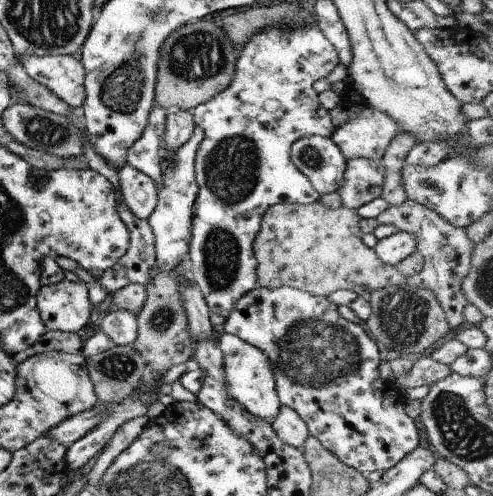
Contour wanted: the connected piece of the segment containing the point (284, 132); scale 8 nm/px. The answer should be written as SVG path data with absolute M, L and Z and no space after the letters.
M311 17L304 26L296 26L296 28L288 28L288 26L276 28L276 26L270 24L268 28L256 32L256 34L244 44L244 48L238 52L236 71L234 72L234 78L232 78L230 86L228 86L223 92L220 92L220 94L216 94L216 96L214 96L209 102L200 104L189 111L190 114L192 114L195 126L202 128L205 134L204 140L202 140L202 144L198 146L198 152L196 152L195 156L195 180L198 184L199 192L196 196L196 202L194 202L192 237L190 238L190 245L188 248L188 259L192 261L192 271L189 275L201 290L208 309L216 314L220 314L220 316L226 319L234 309L236 302L238 302L246 292L251 292L253 289L259 287L257 280L257 261L254 256L252 244L254 243L254 240L256 240L256 232L260 230L262 216L264 216L266 210L279 203L297 203L304 205L312 204L312 202L317 202L321 199L321 195L312 187L310 180L293 166L290 154L292 144L295 144L300 138L314 135L322 135L323 137L331 138L332 134L336 132L337 126L334 124L332 112L326 110L324 106L321 106L318 94L315 92L313 85L316 83L316 80L328 77L338 64L338 52L326 39L322 30L318 28L316 17Z

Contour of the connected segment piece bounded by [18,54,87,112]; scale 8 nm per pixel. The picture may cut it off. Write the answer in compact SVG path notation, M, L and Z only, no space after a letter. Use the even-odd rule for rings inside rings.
M71 55L18 56L21 66L32 80L44 84L72 109L81 111L86 90L85 70L81 62Z

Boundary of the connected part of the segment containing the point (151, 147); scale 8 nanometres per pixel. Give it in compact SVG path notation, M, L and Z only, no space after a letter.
M154 106L150 112L148 125L139 140L128 148L126 154L127 165L140 170L149 178L152 178L154 186L160 190L162 186L162 145L164 132L166 131L166 116L170 110L162 106Z

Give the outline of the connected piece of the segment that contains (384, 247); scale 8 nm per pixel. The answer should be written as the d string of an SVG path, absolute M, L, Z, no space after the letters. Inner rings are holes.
M398 231L388 238L378 239L373 250L384 264L397 266L416 251L416 238L408 232Z

